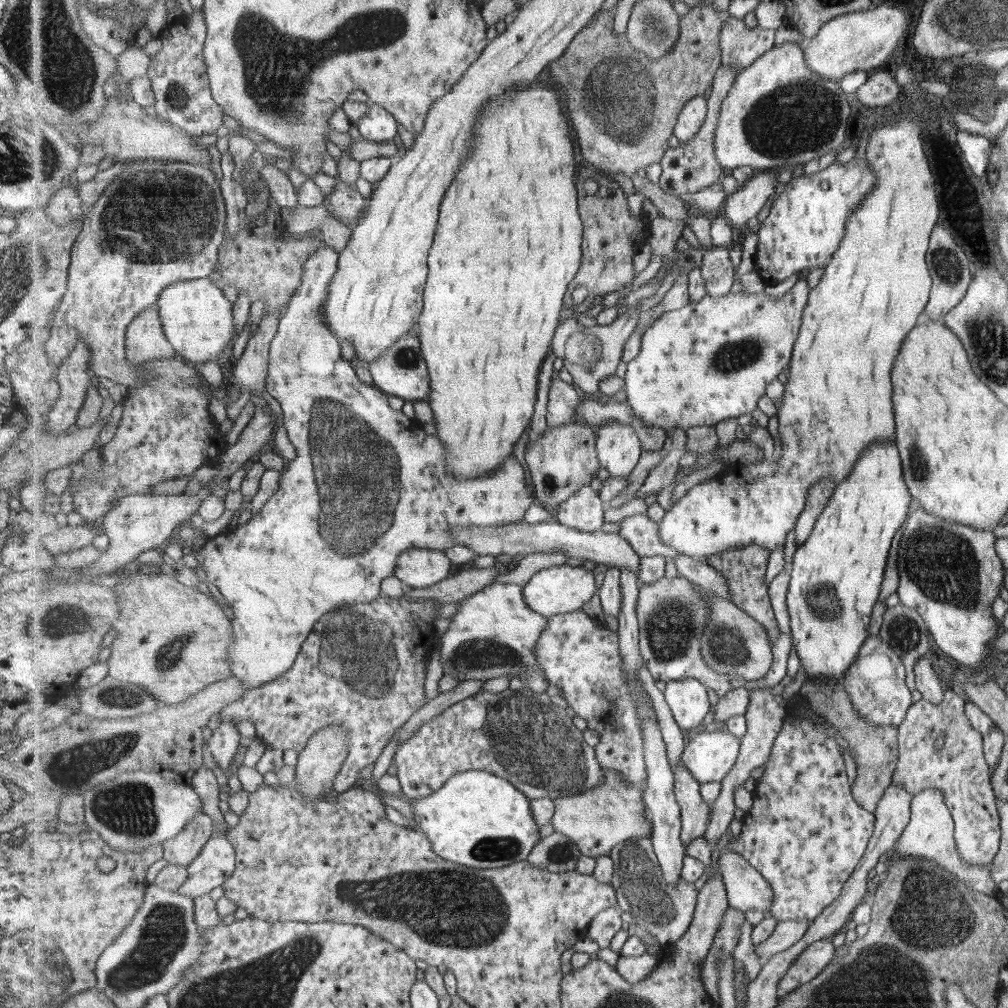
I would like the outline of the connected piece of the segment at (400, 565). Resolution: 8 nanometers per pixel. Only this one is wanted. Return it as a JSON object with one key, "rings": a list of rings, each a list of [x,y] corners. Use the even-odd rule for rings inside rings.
{"rings":[[[411,548],[399,555],[395,575],[404,588],[428,588],[445,580],[451,572],[451,560],[437,549]]]}

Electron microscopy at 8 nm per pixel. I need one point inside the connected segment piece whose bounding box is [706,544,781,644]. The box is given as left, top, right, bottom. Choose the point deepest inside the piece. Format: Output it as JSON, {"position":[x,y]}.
{"position":[745,568]}

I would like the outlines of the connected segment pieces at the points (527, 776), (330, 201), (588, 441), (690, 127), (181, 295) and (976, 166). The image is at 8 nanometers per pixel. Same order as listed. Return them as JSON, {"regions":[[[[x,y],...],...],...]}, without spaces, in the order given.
{"regions":[[[[524,686],[518,691],[512,691],[509,688],[505,688],[503,692],[495,692],[495,694],[479,691],[454,705],[451,705],[449,708],[443,710],[441,714],[433,716],[431,720],[418,729],[412,738],[405,740],[405,742],[398,746],[395,752],[394,762],[398,768],[397,775],[400,778],[401,786],[403,786],[404,796],[413,799],[425,798],[430,796],[430,794],[433,794],[436,790],[439,790],[439,788],[442,788],[442,786],[455,774],[470,770],[486,770],[496,776],[501,776],[501,778],[505,778],[505,780],[511,782],[515,788],[522,790],[530,799],[549,797],[555,800],[556,798],[579,795],[589,789],[593,789],[593,787],[597,787],[599,783],[605,781],[605,772],[596,758],[596,747],[587,744],[584,739],[584,732],[574,728],[572,720],[573,717],[567,716],[562,709],[551,703],[551,700],[549,700],[549,696],[546,693],[537,694],[527,686]]],[[[339,180],[335,192],[325,196],[324,204],[343,224],[359,220],[361,210],[365,208],[367,199],[358,192],[356,185]]],[[[567,422],[561,426],[548,426],[541,440],[535,440],[525,454],[525,462],[532,476],[535,503],[555,511],[583,486],[591,484],[601,468],[597,442],[596,428],[589,424]]],[[[703,96],[693,97],[686,102],[675,126],[675,135],[680,143],[691,141],[700,132],[706,122],[708,110],[708,99]]],[[[209,277],[177,281],[159,295],[159,314],[163,330],[178,355],[191,364],[217,362],[219,354],[235,335],[235,307],[225,298],[225,292]]],[[[957,130],[956,144],[971,173],[975,177],[985,175],[986,166],[989,163],[991,142],[981,135],[973,136],[973,134]]]]}

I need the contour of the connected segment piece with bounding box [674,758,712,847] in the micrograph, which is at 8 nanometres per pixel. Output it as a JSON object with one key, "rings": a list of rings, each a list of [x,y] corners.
{"rings":[[[683,760],[674,770],[675,792],[682,810],[681,842],[689,846],[695,838],[705,836],[711,821],[712,806],[701,796],[701,783],[693,777]]]}

